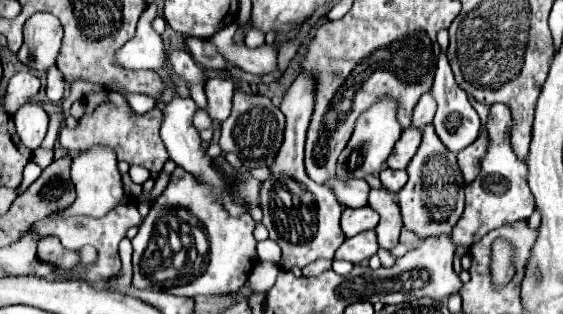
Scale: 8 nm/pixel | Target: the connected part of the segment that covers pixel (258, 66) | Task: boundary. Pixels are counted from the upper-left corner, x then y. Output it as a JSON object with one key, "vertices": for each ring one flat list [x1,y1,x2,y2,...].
{"vertices":[[233,24,221,28,217,34,207,38,217,52,237,68,249,72,249,74,269,74,277,70,277,44,263,44,259,48,247,48,245,44,235,44,233,42]]}

